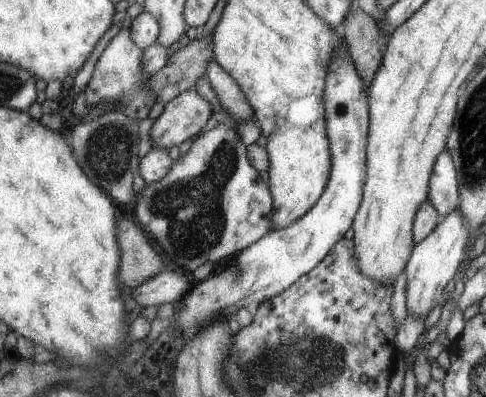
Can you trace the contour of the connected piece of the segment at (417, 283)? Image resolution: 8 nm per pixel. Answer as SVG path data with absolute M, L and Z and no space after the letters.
M458 205L452 210L452 214L444 216L444 220L439 221L436 228L421 240L420 244L416 244L415 253L411 254L405 269L408 316L420 316L426 320L428 312L436 306L436 300L442 294L444 286L454 279L454 274L458 272L468 238L470 238L470 228Z

